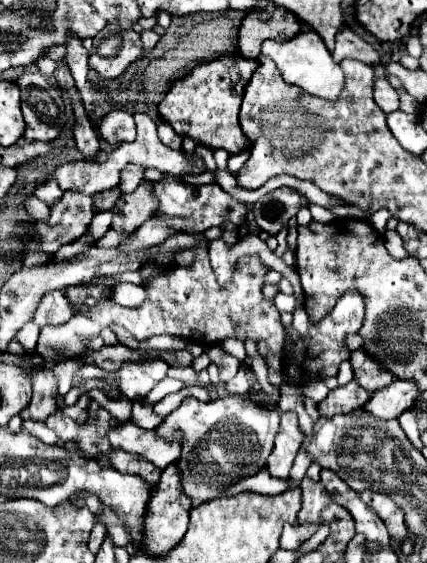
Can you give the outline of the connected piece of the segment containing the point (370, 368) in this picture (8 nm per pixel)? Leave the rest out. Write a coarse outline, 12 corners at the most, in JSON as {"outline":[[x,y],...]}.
{"outline":[[363,348],[353,350],[355,380],[377,392],[395,380]]}

